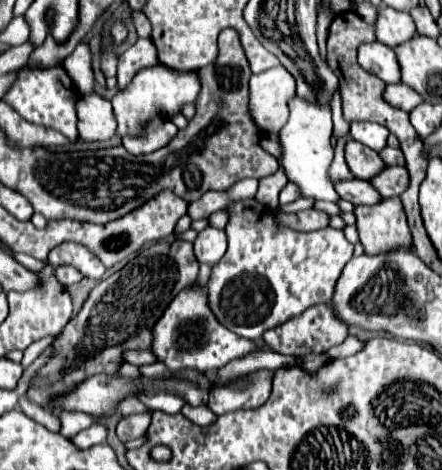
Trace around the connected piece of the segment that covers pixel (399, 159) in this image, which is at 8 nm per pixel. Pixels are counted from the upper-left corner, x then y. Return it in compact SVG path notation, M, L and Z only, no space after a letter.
M386 145L378 155L382 157L382 161L386 165L404 165L404 155L402 155L400 149L394 149L394 147L388 147Z

